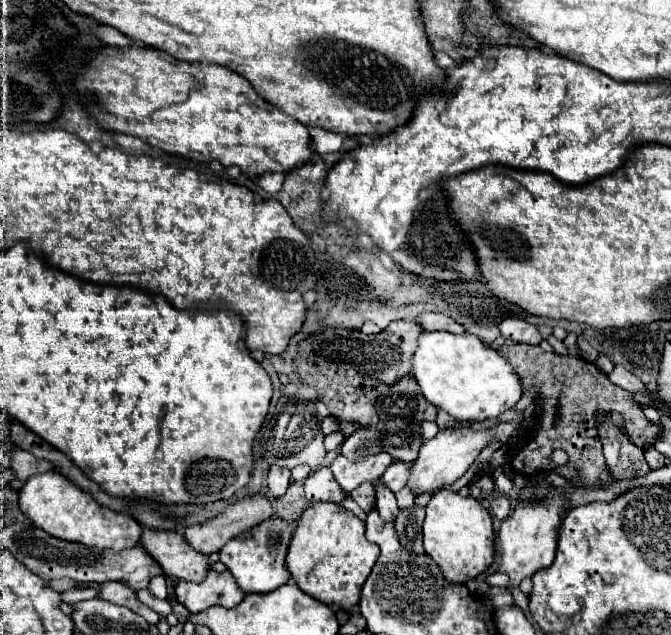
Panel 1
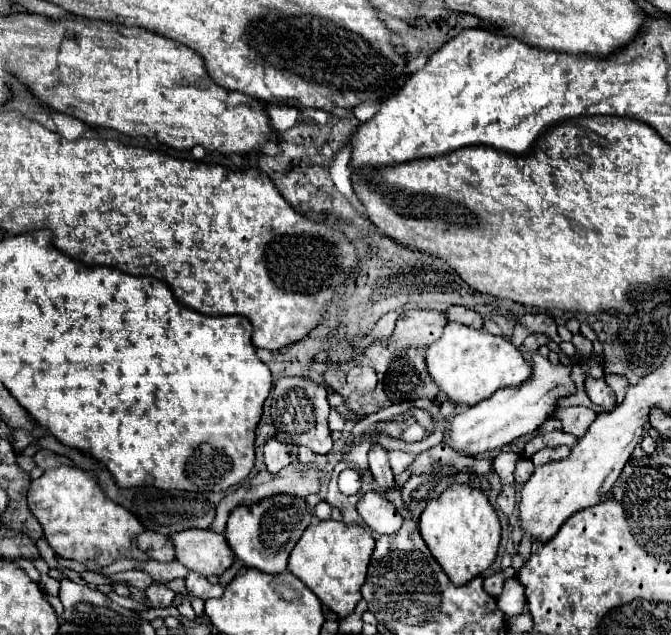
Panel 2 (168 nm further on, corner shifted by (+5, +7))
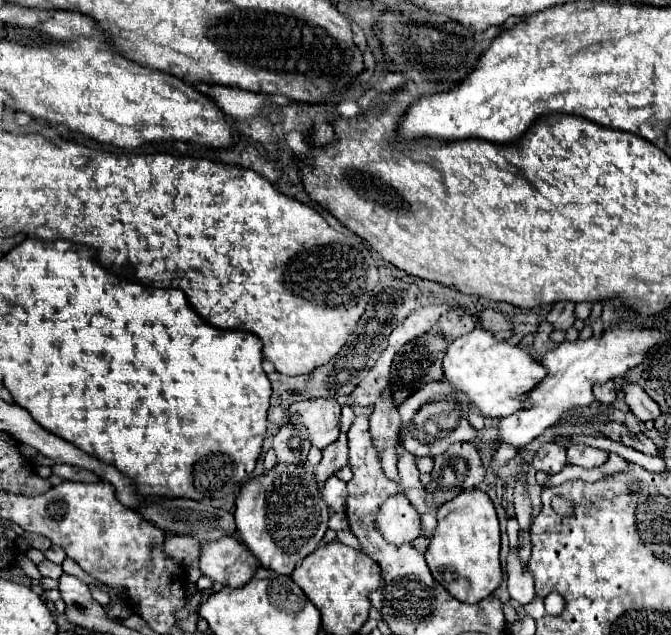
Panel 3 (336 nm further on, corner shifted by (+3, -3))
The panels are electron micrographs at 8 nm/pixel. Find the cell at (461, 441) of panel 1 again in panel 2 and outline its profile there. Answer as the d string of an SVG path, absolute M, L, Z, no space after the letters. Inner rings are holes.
M535 351L533 353L533 375L527 381L523 381L521 385L515 385L515 387L499 389L491 399L485 399L477 405L465 409L463 413L459 413L451 419L451 423L449 423L451 447L455 451L467 453L467 455L477 455L477 453L485 453L485 451L493 451L503 445L509 445L511 441L515 441L523 435L531 435L555 413L559 399L575 393L575 383L571 379L571 367L573 365L585 367L589 361L603 365L603 359L599 355L591 355L589 359L585 359L581 355L573 355L571 363L565 365L561 361L553 363L553 361L549 361L549 357L543 357L539 351Z

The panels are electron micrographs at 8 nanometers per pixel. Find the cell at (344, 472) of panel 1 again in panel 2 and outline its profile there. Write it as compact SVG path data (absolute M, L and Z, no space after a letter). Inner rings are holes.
M391 451L389 453L389 461L391 461L391 469L395 475L403 473L413 461L417 459L415 453L405 453L405 451Z

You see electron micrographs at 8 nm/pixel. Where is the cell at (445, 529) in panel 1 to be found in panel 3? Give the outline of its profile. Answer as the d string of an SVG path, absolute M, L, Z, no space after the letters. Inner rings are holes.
M463 491L437 509L437 529L425 557L433 577L463 603L477 603L499 587L499 521L487 493Z

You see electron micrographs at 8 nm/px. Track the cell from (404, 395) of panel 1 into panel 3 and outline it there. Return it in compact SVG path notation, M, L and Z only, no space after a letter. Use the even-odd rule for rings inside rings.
M425 333L421 337L417 337L415 341L407 343L403 349L399 349L399 353L393 359L393 373L391 373L391 381L389 381L389 391L395 403L403 403L407 397L411 397L415 391L419 391L421 387L425 387L429 381L443 381L443 355L447 349L447 341L441 335L435 333Z

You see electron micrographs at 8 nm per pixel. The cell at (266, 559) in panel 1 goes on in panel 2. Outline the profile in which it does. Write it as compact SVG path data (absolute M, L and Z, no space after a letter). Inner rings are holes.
M271 495L255 505L239 505L237 509L233 509L225 537L235 557L241 559L245 567L253 567L265 573L281 573L287 569L291 549L301 539L311 521L313 513L305 499L293 495Z

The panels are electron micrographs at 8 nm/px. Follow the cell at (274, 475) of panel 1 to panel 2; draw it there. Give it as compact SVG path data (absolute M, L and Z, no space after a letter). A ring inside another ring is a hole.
M275 437L267 439L267 443L263 447L265 465L267 465L267 469L271 473L277 473L283 467L295 463L297 461L297 453L299 453L299 447L297 445L285 445L285 443L277 441Z

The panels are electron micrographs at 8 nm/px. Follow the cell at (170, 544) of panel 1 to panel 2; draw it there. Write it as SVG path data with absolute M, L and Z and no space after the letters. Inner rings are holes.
M187 529L171 535L171 539L175 541L177 561L205 577L221 575L235 561L223 533L211 529Z

